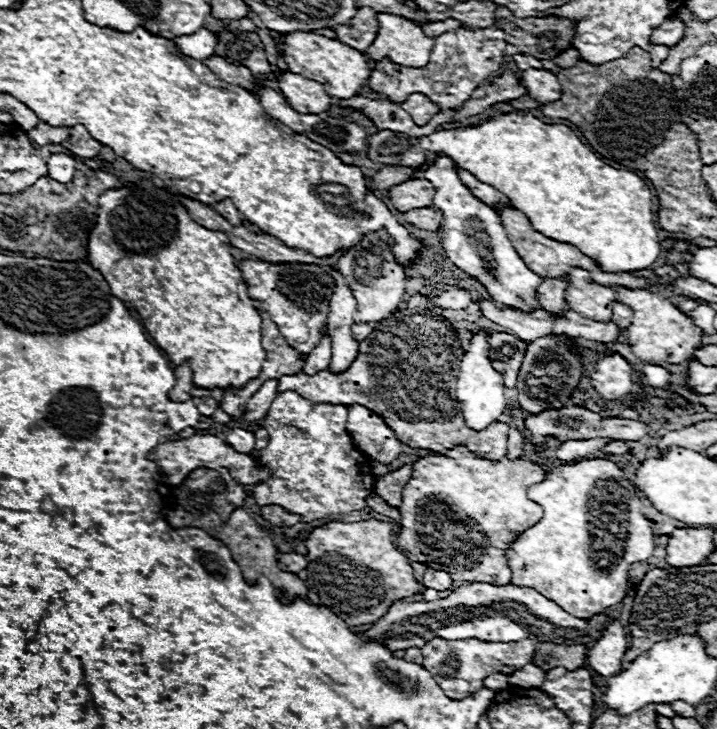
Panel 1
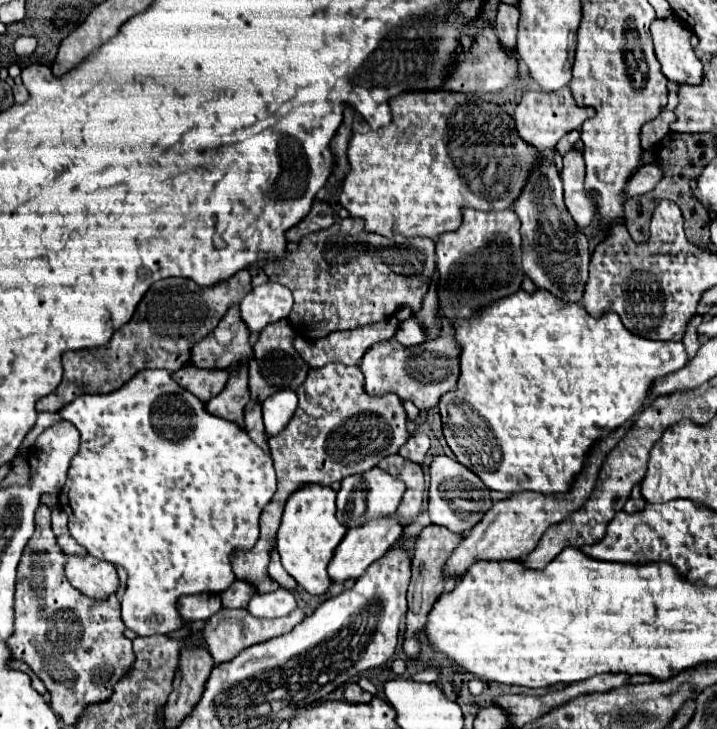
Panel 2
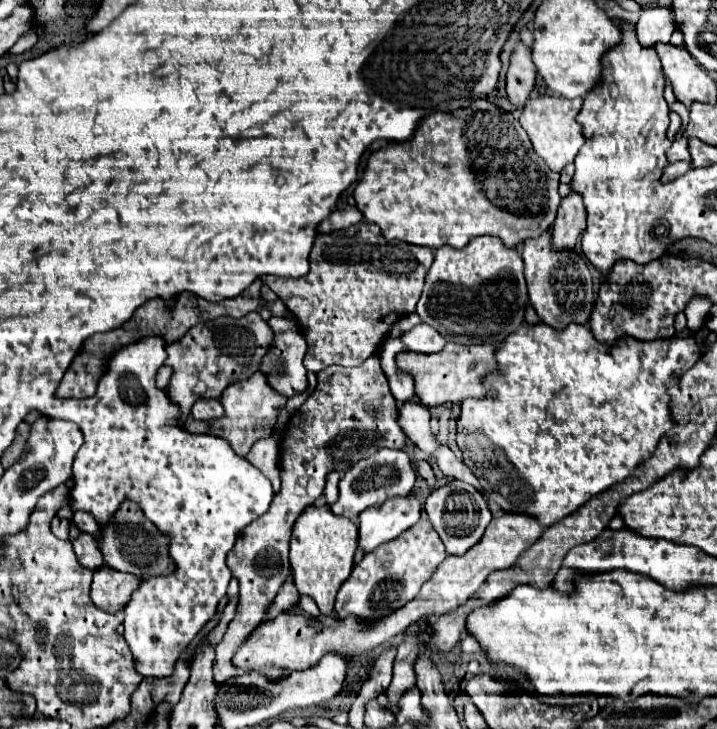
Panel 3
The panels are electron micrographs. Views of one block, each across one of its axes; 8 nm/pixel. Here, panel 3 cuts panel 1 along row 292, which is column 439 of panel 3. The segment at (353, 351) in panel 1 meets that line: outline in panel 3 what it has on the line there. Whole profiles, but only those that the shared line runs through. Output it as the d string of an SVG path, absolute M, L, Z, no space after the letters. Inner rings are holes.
M418 324L410 332L402 334L402 342L406 342L408 350L424 352L424 354L440 352L446 344L446 340L440 336L440 332L436 332L434 328L426 326L426 324Z

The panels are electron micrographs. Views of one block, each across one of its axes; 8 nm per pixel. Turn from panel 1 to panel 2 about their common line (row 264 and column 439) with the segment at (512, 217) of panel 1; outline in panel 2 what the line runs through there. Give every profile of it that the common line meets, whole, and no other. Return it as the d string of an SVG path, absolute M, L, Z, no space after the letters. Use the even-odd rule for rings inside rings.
M426 526L420 536L418 536L418 542L416 542L416 548L414 548L414 558L412 558L412 580L410 580L410 586L408 586L408 614L406 614L406 634L404 634L404 642L402 642L402 648L404 648L404 654L412 660L418 658L420 654L420 640L418 640L418 632L424 630L426 626L426 618L428 618L428 612L432 610L434 602L444 594L444 592L452 592L454 586L456 586L456 580L458 578L444 578L442 576L442 568L446 564L446 560L450 558L452 550L458 546L462 538L458 538L458 534L450 534L446 528L442 526Z

